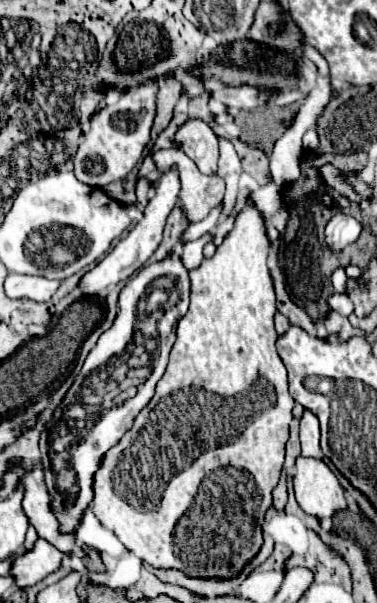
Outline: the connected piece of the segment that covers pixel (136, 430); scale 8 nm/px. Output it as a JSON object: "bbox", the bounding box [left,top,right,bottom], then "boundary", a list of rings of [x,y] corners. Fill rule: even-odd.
{"bbox":[95,205,293,579],"boundary":[[[243,205],[239,207],[239,217],[231,233],[223,239],[223,243],[217,247],[215,255],[211,259],[203,259],[197,269],[189,271],[191,279],[191,305],[187,315],[179,321],[177,325],[177,341],[171,349],[171,359],[167,365],[165,375],[157,383],[155,397],[151,403],[137,415],[133,427],[123,435],[123,439],[107,451],[99,471],[95,473],[95,515],[101,521],[103,527],[113,531],[119,541],[135,553],[139,559],[149,563],[155,569],[179,569],[187,577],[197,577],[197,579],[233,579],[237,577],[243,567],[259,553],[263,545],[263,519],[265,511],[271,507],[271,491],[279,483],[279,475],[283,469],[285,461],[285,443],[289,439],[289,423],[291,423],[291,411],[293,411],[293,397],[289,395],[287,389],[287,369],[283,361],[277,355],[275,341],[277,333],[273,327],[273,317],[277,313],[275,309],[275,291],[273,291],[273,281],[267,269],[267,255],[269,255],[269,239],[265,235],[263,227],[263,217],[253,205]],[[237,481],[249,481],[251,487],[241,487]]]}

